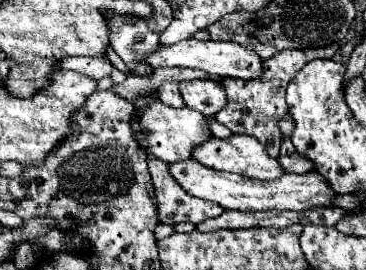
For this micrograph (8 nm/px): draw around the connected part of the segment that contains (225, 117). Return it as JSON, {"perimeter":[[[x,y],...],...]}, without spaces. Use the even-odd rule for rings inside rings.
{"perimeter":[[[337,44],[325,48],[305,48],[305,50],[283,50],[263,62],[263,76],[259,80],[239,80],[239,78],[223,78],[223,88],[227,92],[227,106],[215,114],[217,122],[227,126],[233,134],[251,134],[255,136],[269,156],[279,156],[279,144],[283,140],[279,132],[279,120],[287,116],[285,104],[285,88],[295,78],[295,74],[315,58],[331,58],[337,52]]]}

